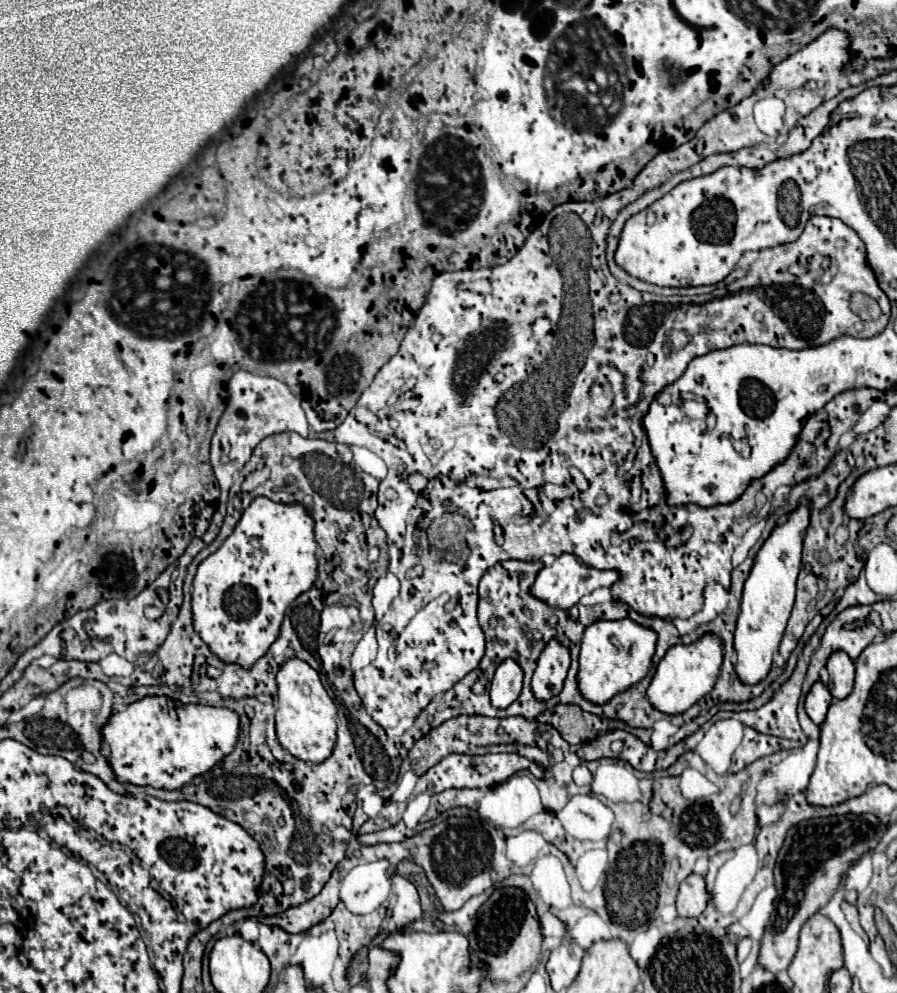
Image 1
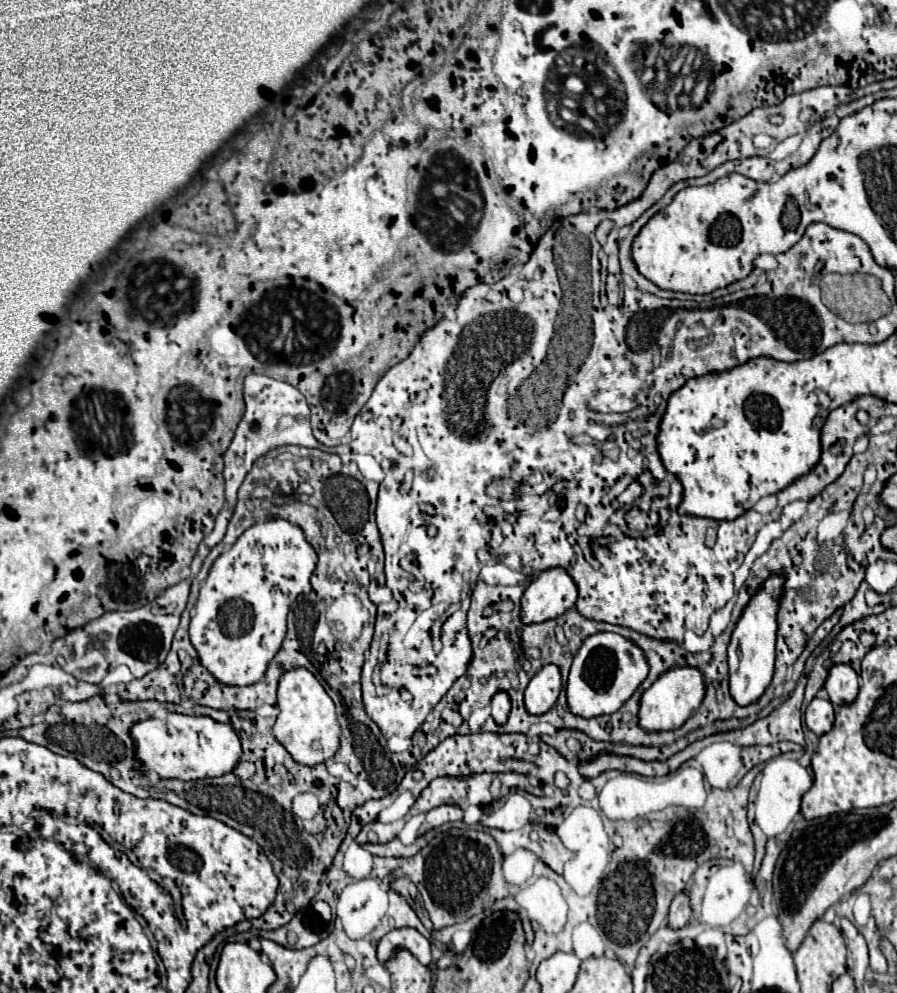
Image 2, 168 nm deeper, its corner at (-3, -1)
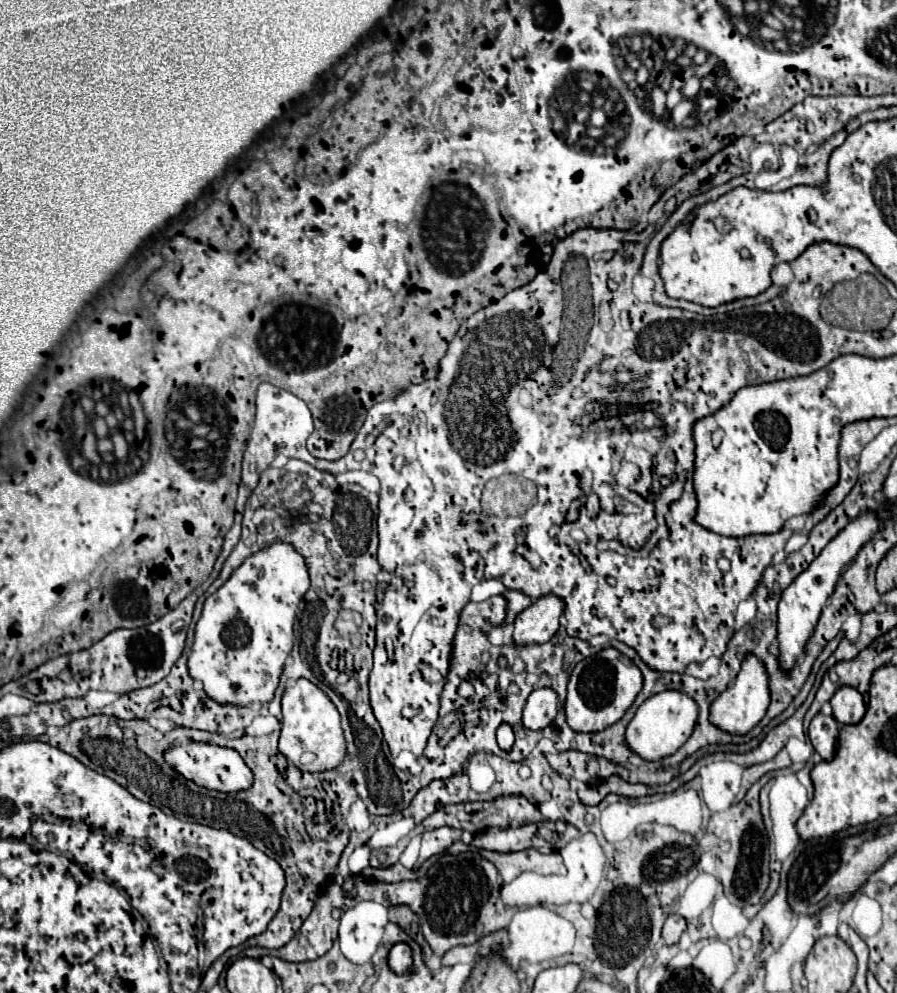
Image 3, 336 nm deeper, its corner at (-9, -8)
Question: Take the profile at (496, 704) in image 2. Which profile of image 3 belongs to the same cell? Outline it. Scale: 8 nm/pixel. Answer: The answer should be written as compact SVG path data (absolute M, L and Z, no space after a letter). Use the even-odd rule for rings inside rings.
M501 724L497 730L497 744L501 750L509 752L513 748L513 730L509 724Z

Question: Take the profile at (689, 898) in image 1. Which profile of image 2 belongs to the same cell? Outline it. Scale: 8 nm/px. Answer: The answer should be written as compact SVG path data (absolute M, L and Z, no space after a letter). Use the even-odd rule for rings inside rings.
M679 893L669 909L669 927L679 929L685 927L691 921L691 903L689 903L689 895L687 893Z

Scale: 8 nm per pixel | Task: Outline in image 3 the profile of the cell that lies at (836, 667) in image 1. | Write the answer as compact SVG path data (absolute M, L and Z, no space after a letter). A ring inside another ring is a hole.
M843 686L835 692L835 696L831 698L831 708L833 718L839 724L857 724L865 716L863 696L851 686Z

